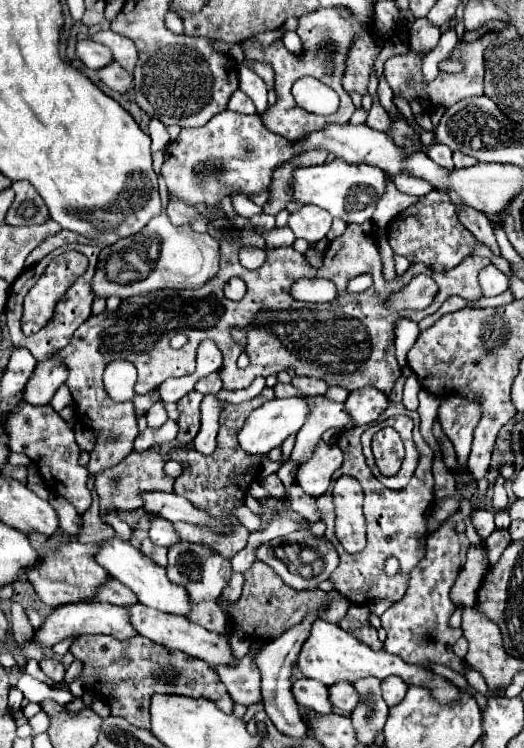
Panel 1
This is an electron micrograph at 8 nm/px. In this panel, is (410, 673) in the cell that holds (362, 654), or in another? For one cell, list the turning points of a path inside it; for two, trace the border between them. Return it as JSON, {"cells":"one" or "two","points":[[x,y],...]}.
{"cells":"one","points":[[392,668]]}

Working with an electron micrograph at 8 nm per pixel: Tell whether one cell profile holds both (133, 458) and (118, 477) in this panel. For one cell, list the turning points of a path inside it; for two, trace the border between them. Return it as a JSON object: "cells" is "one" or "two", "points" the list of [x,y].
{"cells":"one","points":[[129,470]]}

